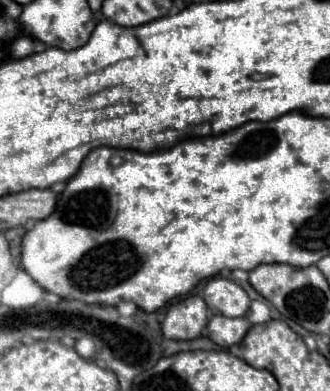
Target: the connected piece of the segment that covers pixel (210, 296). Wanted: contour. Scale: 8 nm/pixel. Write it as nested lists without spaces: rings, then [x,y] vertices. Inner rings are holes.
[[[225,277],[209,279],[203,299],[213,315],[225,317],[243,317],[249,309],[249,295],[235,281]]]

